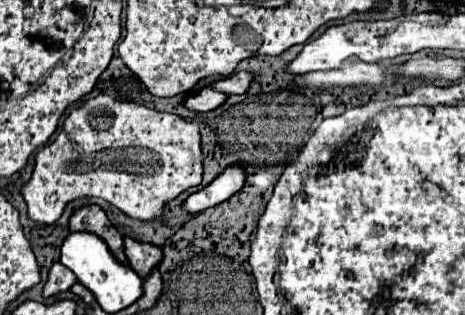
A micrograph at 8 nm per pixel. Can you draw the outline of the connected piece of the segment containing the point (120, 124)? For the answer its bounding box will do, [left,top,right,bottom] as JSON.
[23,96,203,224]

